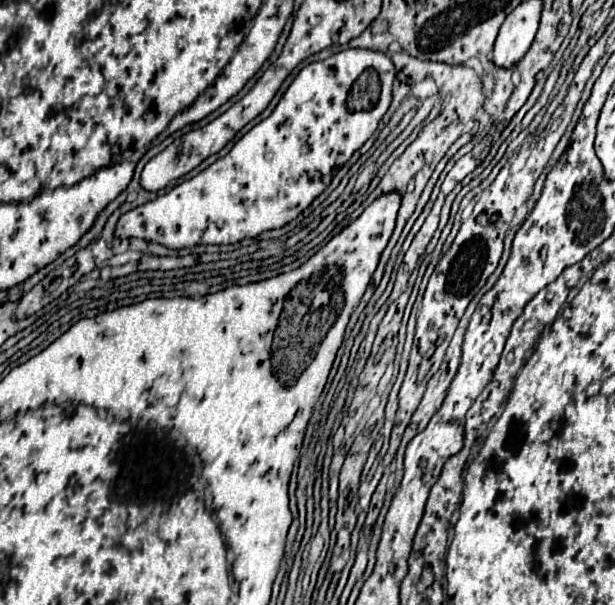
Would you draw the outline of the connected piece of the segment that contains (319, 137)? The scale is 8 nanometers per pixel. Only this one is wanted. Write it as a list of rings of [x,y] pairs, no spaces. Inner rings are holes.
[[[342,50],[328,60],[312,62],[300,70],[294,78],[286,94],[280,98],[274,112],[248,130],[234,148],[196,174],[194,178],[178,184],[170,192],[150,200],[130,212],[126,212],[116,226],[116,236],[120,238],[148,238],[150,242],[160,242],[168,248],[186,248],[196,244],[234,244],[244,238],[254,238],[264,230],[282,228],[290,220],[294,220],[332,180],[338,168],[342,168],[350,156],[372,136],[380,118],[386,114],[392,102],[392,82],[396,78],[396,70],[392,60],[384,52],[374,50]],[[374,68],[380,76],[380,98],[376,106],[368,112],[350,112],[346,98],[352,88],[352,82],[366,70]]]

